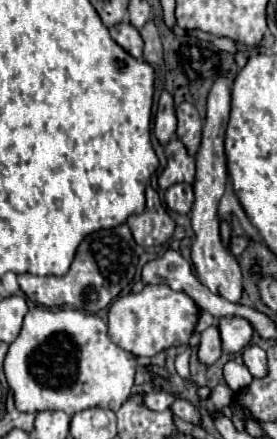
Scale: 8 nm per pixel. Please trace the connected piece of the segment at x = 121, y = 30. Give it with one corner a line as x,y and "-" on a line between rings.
123,21
123,23
115,25
115,27
111,27
109,31
111,31
111,39
113,39
117,45
121,45
121,47
123,47
129,55
133,55
135,59
141,59
143,39
141,39
139,31
137,31
131,23

